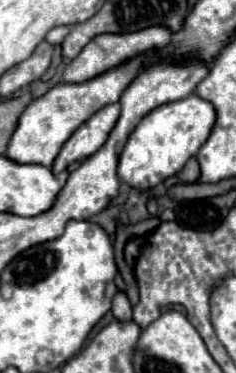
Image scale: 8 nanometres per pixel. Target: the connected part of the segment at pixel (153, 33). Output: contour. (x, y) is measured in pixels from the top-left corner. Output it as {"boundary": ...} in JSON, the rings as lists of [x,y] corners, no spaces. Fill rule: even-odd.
{"boundary":[[[149,26],[149,28],[143,28],[143,30],[137,30],[137,32],[129,32],[129,34],[101,34],[101,36],[95,36],[83,50],[77,58],[73,58],[65,72],[63,72],[63,80],[65,82],[85,82],[121,62],[125,62],[127,58],[131,56],[137,56],[137,54],[143,54],[143,52],[151,52],[151,50],[159,50],[163,48],[169,40],[171,40],[171,30],[167,26]]]}

